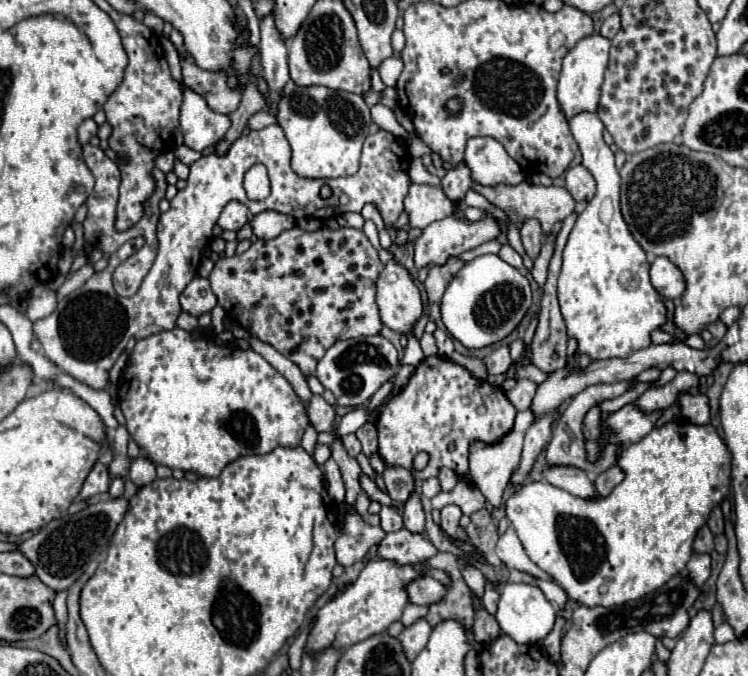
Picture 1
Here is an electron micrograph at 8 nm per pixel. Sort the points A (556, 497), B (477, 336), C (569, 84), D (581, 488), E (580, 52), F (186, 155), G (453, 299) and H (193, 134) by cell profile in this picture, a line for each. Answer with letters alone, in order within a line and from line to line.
A
B G
C E
D
F
H

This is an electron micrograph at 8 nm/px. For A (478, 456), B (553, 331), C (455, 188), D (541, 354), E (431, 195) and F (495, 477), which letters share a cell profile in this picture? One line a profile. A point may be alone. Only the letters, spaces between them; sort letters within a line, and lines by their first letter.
A F
B D
C
E

